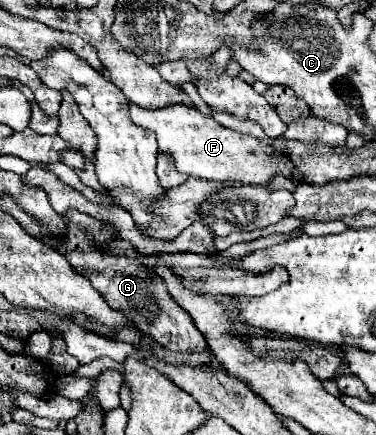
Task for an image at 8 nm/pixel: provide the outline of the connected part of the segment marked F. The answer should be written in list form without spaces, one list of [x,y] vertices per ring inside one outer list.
[[[130,104],[130,118],[158,136],[160,150],[168,152],[174,158],[176,170],[186,176],[196,176],[202,180],[218,180],[218,182],[240,182],[244,186],[258,184],[268,186],[274,176],[292,178],[294,164],[288,158],[278,156],[270,146],[260,140],[240,134],[236,130],[224,128],[216,120],[204,116],[198,108],[190,108],[184,104],[174,104],[162,110],[144,110]]]

